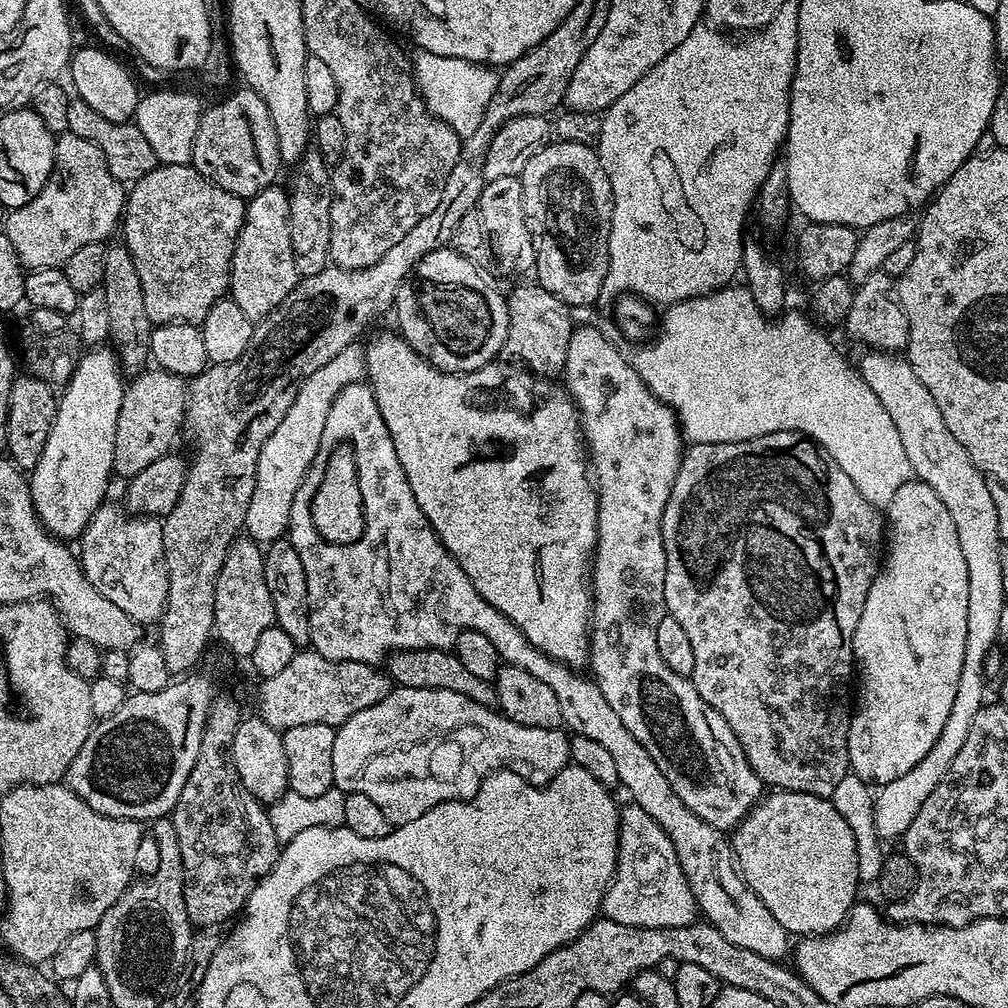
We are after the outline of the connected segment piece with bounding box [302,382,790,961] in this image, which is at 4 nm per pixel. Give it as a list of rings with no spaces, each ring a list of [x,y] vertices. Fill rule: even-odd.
[[[367,383],[351,384],[341,390],[338,398],[334,398],[334,406],[330,406],[330,414],[326,414],[326,426],[322,426],[322,434],[326,434],[326,440],[332,438],[332,436],[338,436],[338,438],[350,438],[354,442],[356,458],[358,458],[358,466],[360,466],[362,490],[368,496],[368,524],[370,526],[368,526],[366,534],[362,536],[362,540],[344,542],[344,548],[326,548],[326,546],[314,548],[312,550],[312,558],[314,560],[306,560],[306,566],[302,566],[302,570],[306,570],[310,638],[312,639],[310,645],[311,651],[322,654],[322,658],[330,658],[331,660],[349,660],[350,662],[362,662],[363,664],[380,666],[394,652],[418,650],[419,648],[451,649],[455,645],[458,634],[462,634],[466,630],[478,630],[478,634],[486,634],[486,638],[490,638],[490,642],[494,642],[494,650],[498,650],[500,659],[504,664],[519,666],[521,670],[526,670],[529,674],[534,674],[534,678],[540,679],[541,682],[546,682],[546,686],[550,686],[550,690],[554,690],[554,695],[558,697],[558,702],[562,709],[562,718],[564,719],[563,727],[569,733],[577,736],[585,736],[586,738],[594,738],[594,742],[599,742],[613,756],[614,763],[618,769],[620,784],[622,788],[625,788],[632,795],[629,796],[631,803],[642,806],[642,810],[646,810],[646,814],[650,814],[650,818],[654,818],[654,822],[658,822],[658,826],[662,826],[662,830],[666,830],[666,838],[670,838],[670,842],[674,842],[674,850],[678,854],[678,862],[682,866],[682,872],[686,874],[686,882],[690,882],[690,890],[694,894],[697,907],[702,913],[703,919],[707,923],[714,925],[722,934],[722,938],[726,938],[729,942],[734,942],[734,946],[742,946],[742,950],[751,950],[754,954],[762,954],[762,958],[783,961],[785,959],[784,955],[787,952],[789,955],[790,952],[790,944],[788,948],[790,933],[780,925],[778,918],[774,918],[774,914],[770,914],[770,910],[766,910],[766,906],[762,906],[758,894],[754,894],[754,890],[748,888],[744,877],[740,875],[737,869],[735,859],[732,855],[732,845],[729,837],[721,829],[710,826],[710,822],[698,818],[698,814],[694,814],[694,810],[690,810],[690,806],[686,806],[686,802],[682,802],[682,798],[678,798],[678,794],[674,794],[674,786],[670,786],[666,774],[662,774],[662,770],[658,770],[658,762],[654,762],[654,758],[650,758],[646,746],[638,743],[630,734],[630,730],[626,730],[626,726],[622,726],[622,718],[618,718],[618,713],[611,708],[610,702],[606,702],[606,698],[602,694],[600,687],[596,685],[595,679],[589,678],[587,675],[585,675],[586,677],[580,676],[584,674],[581,674],[577,669],[568,667],[567,664],[560,664],[557,660],[551,660],[546,653],[532,645],[522,634],[522,630],[518,630],[518,626],[514,626],[514,622],[510,622],[510,618],[506,618],[506,614],[494,610],[494,606],[490,606],[490,602],[486,602],[486,598],[482,598],[482,594],[478,594],[478,590],[474,590],[474,582],[470,582],[470,578],[466,578],[466,570],[462,570],[462,566],[458,566],[458,562],[454,562],[454,558],[446,550],[446,546],[442,546],[442,542],[438,538],[438,534],[434,534],[434,530],[430,526],[426,514],[422,514],[422,506],[418,506],[418,502],[414,502],[414,490],[410,490],[410,482],[406,482],[406,474],[402,470],[402,462],[398,462],[398,450],[394,450],[394,442],[390,438],[390,430],[386,430],[386,422],[382,422],[382,414],[378,414],[378,404],[371,387]]]

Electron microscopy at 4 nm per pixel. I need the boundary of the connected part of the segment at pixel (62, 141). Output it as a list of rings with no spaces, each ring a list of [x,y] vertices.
[[[65,132],[56,136],[56,153],[54,154],[54,166],[50,178],[46,182],[46,186],[42,186],[42,190],[38,190],[38,194],[34,198],[30,198],[30,202],[26,202],[26,206],[18,206],[11,209],[7,213],[8,216],[2,224],[2,231],[6,234],[6,238],[10,238],[14,250],[18,250],[18,258],[25,269],[35,270],[37,268],[63,268],[64,263],[73,256],[78,250],[82,250],[82,246],[90,246],[91,244],[104,244],[109,239],[108,235],[112,231],[117,231],[118,225],[121,223],[124,215],[124,201],[126,199],[126,188],[121,181],[114,178],[114,174],[110,174],[110,170],[106,166],[106,158],[102,158],[102,150],[98,150],[98,146],[94,146],[91,142],[86,142],[86,138],[78,138],[73,132]]]

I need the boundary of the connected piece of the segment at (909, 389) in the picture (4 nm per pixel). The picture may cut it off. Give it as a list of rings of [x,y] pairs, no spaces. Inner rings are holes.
[[[864,350],[864,353],[860,356],[860,364],[858,363],[858,371],[860,377],[866,382],[866,386],[870,386],[870,390],[874,390],[874,394],[878,394],[878,402],[882,402],[882,406],[886,406],[886,410],[890,414],[890,422],[894,422],[894,430],[898,430],[898,438],[902,438],[902,447],[906,449],[906,458],[910,458],[913,477],[926,486],[930,486],[934,490],[934,494],[938,494],[938,498],[942,498],[942,506],[946,506],[946,510],[950,510],[950,518],[954,518],[954,530],[958,530],[958,546],[962,546],[962,558],[966,558],[966,582],[968,583],[966,586],[966,610],[964,611],[966,614],[966,654],[962,658],[962,674],[958,674],[958,690],[954,693],[954,702],[950,705],[950,715],[946,718],[946,726],[942,726],[942,734],[938,734],[938,742],[934,742],[934,746],[930,746],[930,754],[926,754],[926,758],[922,758],[922,762],[918,762],[918,766],[914,766],[912,770],[906,770],[906,774],[902,774],[902,778],[894,778],[894,782],[879,785],[878,791],[875,793],[873,802],[874,826],[879,839],[887,842],[887,840],[899,841],[906,834],[906,830],[910,830],[910,822],[914,822],[914,814],[918,814],[922,802],[926,802],[926,798],[930,798],[930,794],[934,794],[938,782],[950,770],[954,758],[958,758],[958,750],[962,750],[962,742],[966,742],[966,734],[970,734],[970,726],[974,722],[974,718],[980,713],[980,709],[985,707],[984,685],[986,685],[986,679],[983,674],[983,666],[990,648],[998,644],[998,622],[1002,622],[1002,610],[1006,606],[1006,593],[1002,590],[1000,562],[1000,545],[1002,541],[998,530],[998,510],[994,507],[994,497],[990,494],[988,480],[984,473],[978,470],[978,466],[974,466],[974,462],[970,462],[970,454],[966,454],[966,446],[962,446],[962,442],[958,442],[958,438],[954,438],[954,434],[950,434],[950,426],[946,426],[946,418],[942,418],[942,410],[938,410],[938,402],[934,402],[930,390],[926,390],[926,386],[922,386],[922,378],[918,378],[918,374],[914,374],[914,370],[908,365],[907,359],[903,355],[879,350]]]

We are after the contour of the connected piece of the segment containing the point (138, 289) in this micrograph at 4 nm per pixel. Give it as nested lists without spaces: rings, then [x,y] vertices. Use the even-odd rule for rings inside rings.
[[[123,242],[109,243],[106,247],[106,270],[102,287],[106,294],[106,306],[110,306],[110,340],[118,349],[118,363],[125,373],[139,373],[150,360],[148,339],[154,325],[146,314],[142,282],[138,282],[134,258],[130,258],[130,250]]]

